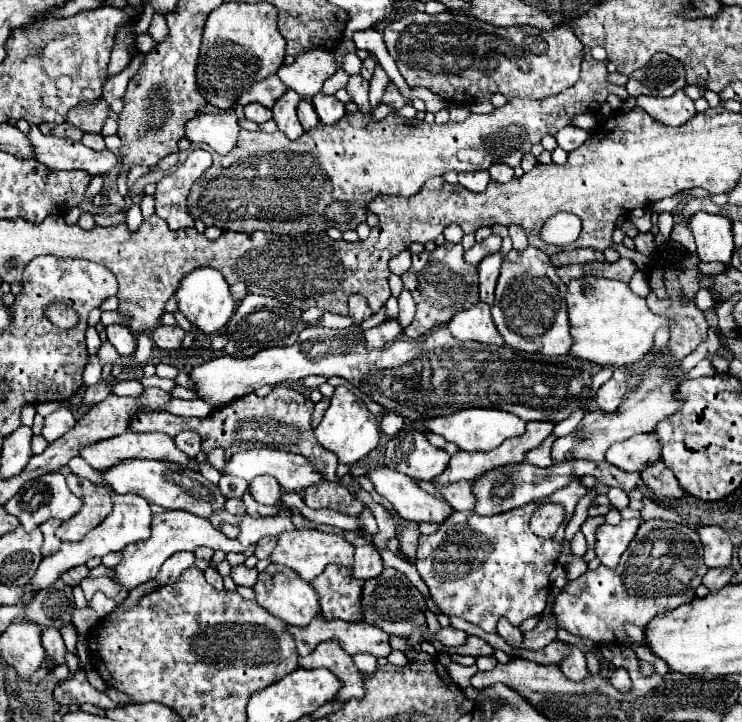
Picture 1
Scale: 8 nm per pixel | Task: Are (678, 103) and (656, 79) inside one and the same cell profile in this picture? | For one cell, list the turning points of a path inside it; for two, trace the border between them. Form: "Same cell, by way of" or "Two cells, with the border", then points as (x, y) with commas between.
Two cells, with the border (636, 98), (642, 95), (669, 97), (670, 95), (674, 95), (676, 91), (681, 90), (681, 88), (685, 88)

